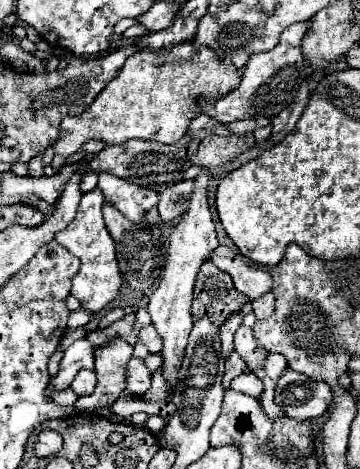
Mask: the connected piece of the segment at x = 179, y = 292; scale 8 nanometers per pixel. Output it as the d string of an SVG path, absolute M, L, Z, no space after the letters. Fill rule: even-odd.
M201 168L199 176L195 178L195 188L191 192L189 208L181 216L179 224L171 230L167 264L163 268L163 276L159 280L159 286L155 288L155 292L149 298L149 308L147 308L149 316L151 316L151 324L155 326L157 334L163 338L161 372L171 388L175 388L179 384L179 370L181 370L181 362L185 356L187 338L189 338L189 332L193 326L191 300L193 300L195 276L199 272L201 262L209 258L209 254L211 254L211 250L215 250L215 246L219 246L215 224L211 220L209 202L207 202L207 182L209 182L209 168Z

